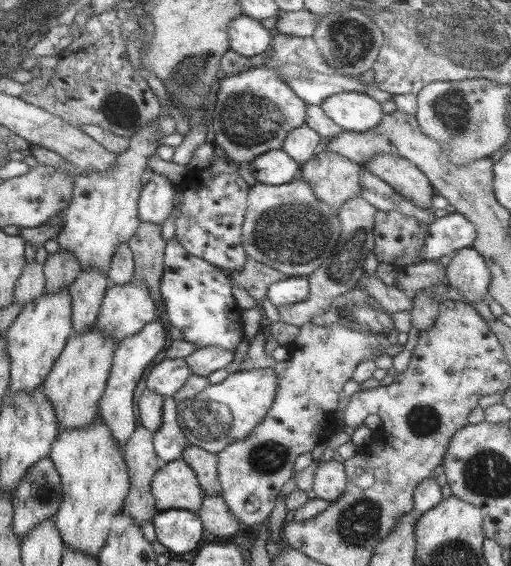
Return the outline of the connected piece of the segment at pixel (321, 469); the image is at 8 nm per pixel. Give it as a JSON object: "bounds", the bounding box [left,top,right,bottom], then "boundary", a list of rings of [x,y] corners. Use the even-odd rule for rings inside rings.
{"bounds":[313,462,347,502],"boundary":[[[323,462],[314,472],[313,490],[316,498],[334,502],[347,490],[346,466],[340,462]]]}

